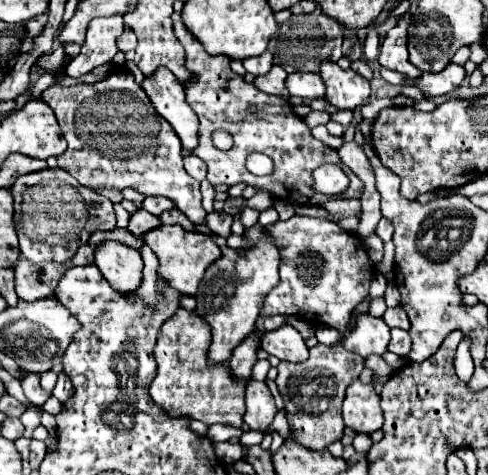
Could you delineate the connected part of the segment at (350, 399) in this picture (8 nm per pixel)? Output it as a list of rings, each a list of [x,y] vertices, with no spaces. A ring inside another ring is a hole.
[[[352,381],[344,399],[344,423],[358,433],[372,433],[382,429],[384,415],[380,409],[380,395],[372,383]]]

